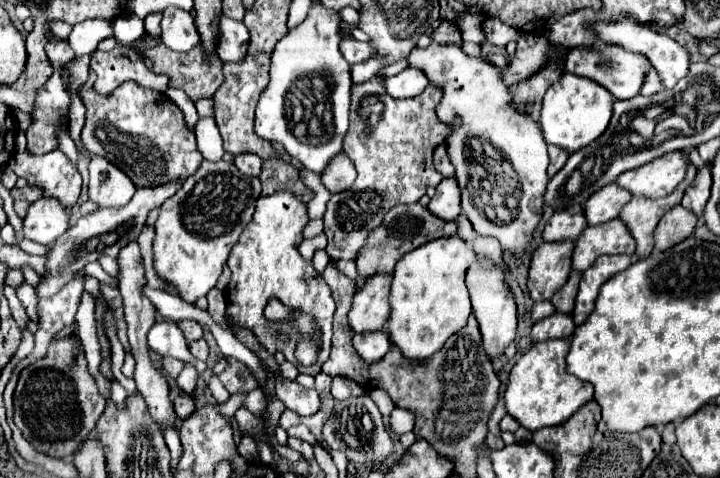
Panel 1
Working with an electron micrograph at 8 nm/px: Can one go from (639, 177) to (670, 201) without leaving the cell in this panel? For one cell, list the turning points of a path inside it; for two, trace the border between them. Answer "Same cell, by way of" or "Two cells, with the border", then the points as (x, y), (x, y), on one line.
Two cells, with the border (633, 196), (645, 196), (649, 199), (669, 196), (679, 187), (681, 181), (685, 180), (690, 163)

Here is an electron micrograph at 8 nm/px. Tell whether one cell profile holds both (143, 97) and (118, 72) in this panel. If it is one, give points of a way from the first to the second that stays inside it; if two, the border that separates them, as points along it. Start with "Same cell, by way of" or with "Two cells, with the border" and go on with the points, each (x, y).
Two cells, with the border (103, 96), (109, 96), (118, 86), (127, 81), (133, 81), (133, 83), (140, 84), (142, 88), (150, 88), (164, 94)

